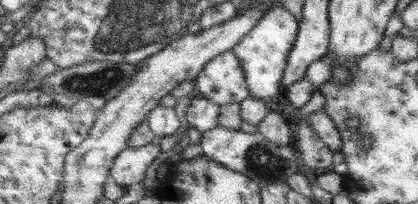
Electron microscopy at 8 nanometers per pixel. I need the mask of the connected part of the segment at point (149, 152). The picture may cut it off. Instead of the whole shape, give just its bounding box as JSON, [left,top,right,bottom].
[110,144,161,187]

